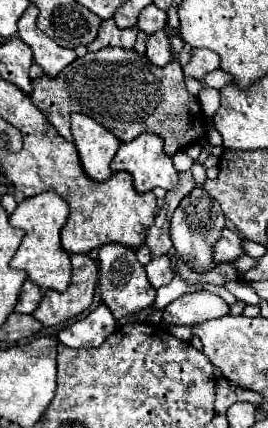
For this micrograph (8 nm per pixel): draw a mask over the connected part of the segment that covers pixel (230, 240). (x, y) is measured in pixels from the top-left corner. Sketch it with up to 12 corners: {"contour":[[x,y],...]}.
{"contour":[[224,229],[214,247],[216,263],[234,263],[244,255],[242,237]]}

